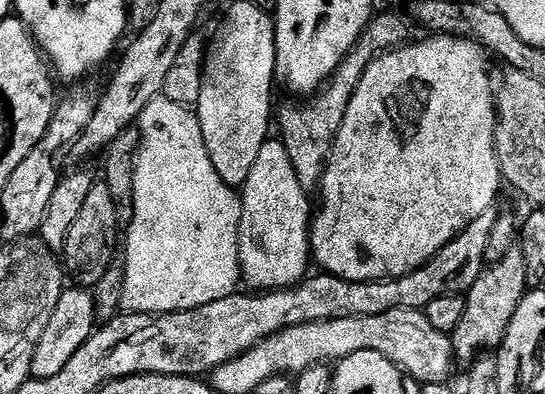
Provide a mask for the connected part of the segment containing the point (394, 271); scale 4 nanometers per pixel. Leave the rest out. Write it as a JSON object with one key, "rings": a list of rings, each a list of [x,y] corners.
{"rings":[[[431,34],[427,38],[419,41],[416,39],[376,56],[361,78],[349,102],[349,110],[345,110],[341,130],[335,135],[335,145],[323,175],[323,205],[320,208],[318,205],[311,222],[311,254],[314,263],[320,264],[324,273],[352,282],[396,280],[433,259],[445,245],[457,238],[457,234],[467,229],[469,222],[481,218],[481,214],[485,214],[485,210],[496,203],[494,200],[501,185],[501,173],[495,153],[495,88],[493,76],[491,80],[491,72],[487,69],[488,53],[482,44],[466,35]]]}

